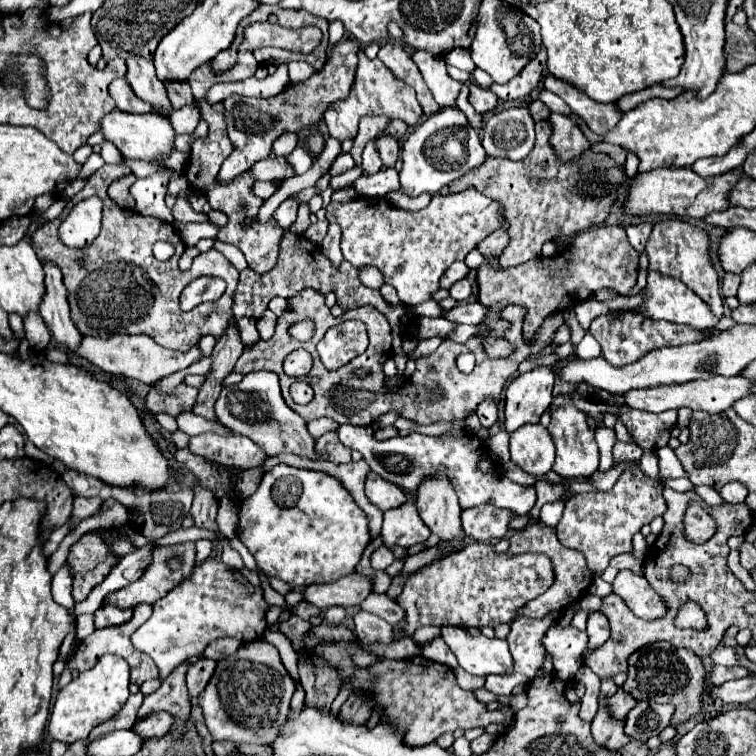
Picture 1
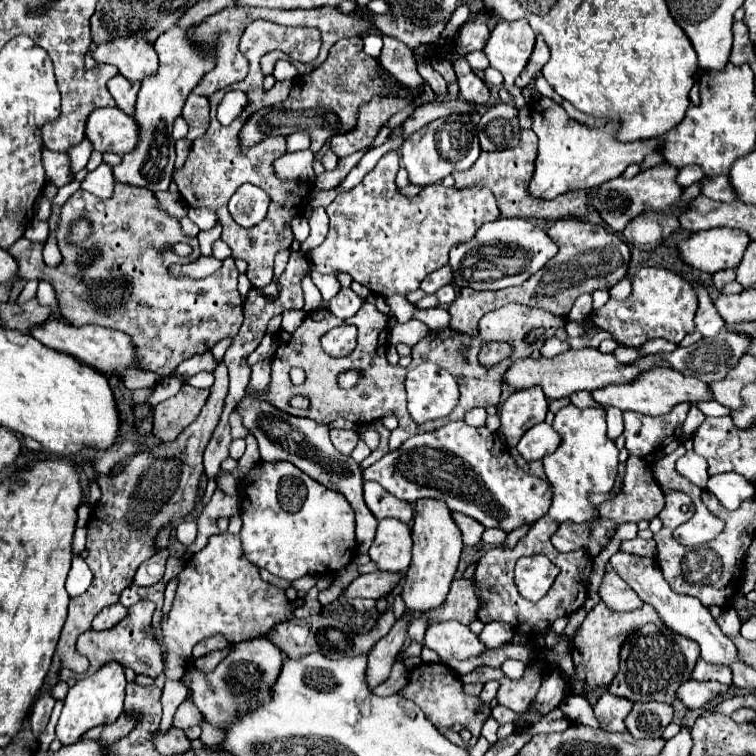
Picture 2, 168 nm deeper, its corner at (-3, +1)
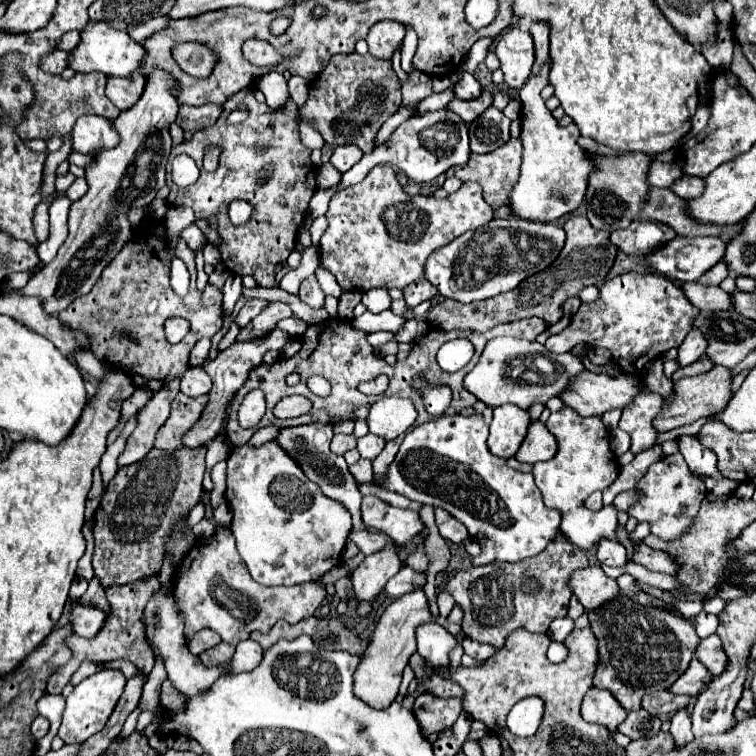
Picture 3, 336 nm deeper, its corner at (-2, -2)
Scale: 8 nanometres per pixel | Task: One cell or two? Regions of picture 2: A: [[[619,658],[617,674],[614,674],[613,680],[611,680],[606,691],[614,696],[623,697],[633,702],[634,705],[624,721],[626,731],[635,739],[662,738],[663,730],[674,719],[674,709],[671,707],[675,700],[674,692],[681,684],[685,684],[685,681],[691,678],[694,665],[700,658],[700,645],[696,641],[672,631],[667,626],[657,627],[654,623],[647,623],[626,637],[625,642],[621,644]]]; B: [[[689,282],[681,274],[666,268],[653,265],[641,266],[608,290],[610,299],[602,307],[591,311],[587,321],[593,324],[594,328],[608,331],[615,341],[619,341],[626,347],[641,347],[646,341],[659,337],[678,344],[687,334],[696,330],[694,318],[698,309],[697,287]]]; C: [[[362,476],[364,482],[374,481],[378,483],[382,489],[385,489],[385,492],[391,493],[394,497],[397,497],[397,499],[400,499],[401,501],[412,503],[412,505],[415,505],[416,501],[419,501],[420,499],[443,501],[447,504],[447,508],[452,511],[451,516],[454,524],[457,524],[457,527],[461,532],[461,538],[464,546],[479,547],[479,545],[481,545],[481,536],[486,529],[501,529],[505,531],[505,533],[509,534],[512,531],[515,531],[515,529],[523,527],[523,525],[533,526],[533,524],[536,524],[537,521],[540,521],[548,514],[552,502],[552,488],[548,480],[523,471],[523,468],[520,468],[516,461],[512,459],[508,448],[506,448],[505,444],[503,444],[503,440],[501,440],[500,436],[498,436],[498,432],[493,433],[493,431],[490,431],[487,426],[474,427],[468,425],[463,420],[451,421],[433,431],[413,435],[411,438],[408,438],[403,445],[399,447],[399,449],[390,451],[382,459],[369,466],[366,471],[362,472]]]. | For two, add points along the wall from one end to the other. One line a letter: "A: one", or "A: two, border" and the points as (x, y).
A: two, border (633, 703), (635, 701), (662, 701), (670, 704)
B: two, border (631, 274), (630, 293), (621, 300), (613, 297), (610, 298)
C: two, border (452, 512), (457, 511), (470, 516), (484, 529)

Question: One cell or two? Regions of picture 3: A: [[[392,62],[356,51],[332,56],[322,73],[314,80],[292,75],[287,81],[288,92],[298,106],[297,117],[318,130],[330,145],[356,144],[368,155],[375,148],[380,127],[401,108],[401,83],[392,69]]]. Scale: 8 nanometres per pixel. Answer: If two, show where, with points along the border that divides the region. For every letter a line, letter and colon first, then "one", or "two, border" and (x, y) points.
A: two, border (311, 81), (307, 90), (307, 98), (298, 108)

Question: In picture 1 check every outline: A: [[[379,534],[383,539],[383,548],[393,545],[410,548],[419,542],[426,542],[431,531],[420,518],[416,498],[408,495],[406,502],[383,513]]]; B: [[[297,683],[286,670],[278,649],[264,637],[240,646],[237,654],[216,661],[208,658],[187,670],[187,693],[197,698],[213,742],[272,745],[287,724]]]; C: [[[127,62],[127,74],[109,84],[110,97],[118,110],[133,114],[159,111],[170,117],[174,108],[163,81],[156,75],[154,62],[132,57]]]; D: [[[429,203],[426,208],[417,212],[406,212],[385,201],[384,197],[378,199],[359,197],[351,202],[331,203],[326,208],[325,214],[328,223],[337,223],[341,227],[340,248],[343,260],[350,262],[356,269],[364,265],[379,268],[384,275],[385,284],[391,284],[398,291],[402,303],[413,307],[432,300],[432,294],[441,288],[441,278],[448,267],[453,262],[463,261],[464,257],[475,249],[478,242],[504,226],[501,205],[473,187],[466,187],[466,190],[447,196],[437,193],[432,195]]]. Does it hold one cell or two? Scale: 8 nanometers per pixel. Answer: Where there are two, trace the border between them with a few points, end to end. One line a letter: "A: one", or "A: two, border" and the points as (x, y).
A: one
B: two, border (217, 663), (210, 679), (197, 697)
C: two, border (126, 77), (125, 80), (131, 89), (155, 110)
D: one

